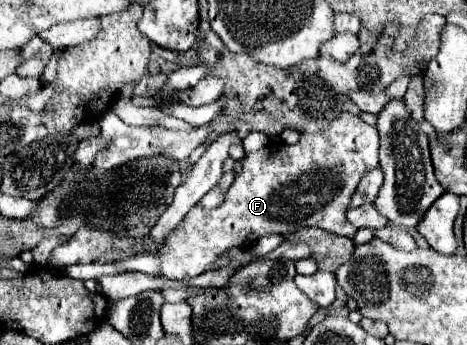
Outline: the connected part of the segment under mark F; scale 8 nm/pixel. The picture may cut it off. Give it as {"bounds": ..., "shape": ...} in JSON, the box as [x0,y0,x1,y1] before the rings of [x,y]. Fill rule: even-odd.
{"bounds":[96,112,378,280],"shape":[[[342,112],[338,118],[332,120],[330,128],[302,134],[300,142],[294,146],[284,144],[284,142],[272,142],[258,152],[246,154],[242,160],[242,172],[232,182],[224,204],[212,210],[206,210],[200,204],[190,208],[184,220],[164,238],[164,242],[150,240],[148,244],[144,244],[144,240],[138,240],[128,250],[108,248],[96,256],[96,262],[106,264],[106,262],[132,258],[138,254],[158,254],[160,258],[158,276],[168,278],[168,280],[190,280],[208,270],[218,270],[220,256],[228,252],[230,248],[252,248],[258,238],[264,238],[270,234],[294,234],[300,228],[322,228],[336,236],[354,238],[356,228],[346,220],[350,198],[356,192],[356,186],[362,174],[376,168],[376,162],[378,162],[378,130],[362,122],[360,116]]]}

